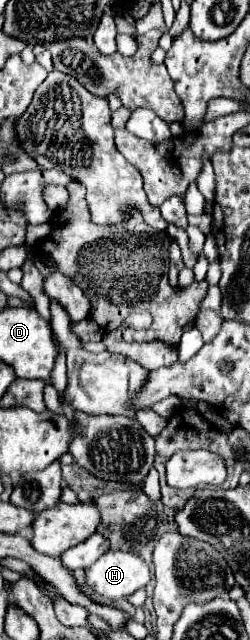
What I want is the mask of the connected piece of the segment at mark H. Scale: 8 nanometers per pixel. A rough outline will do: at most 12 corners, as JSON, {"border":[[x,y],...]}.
{"border":[[107,551],[85,571],[97,595],[143,589],[151,569],[135,553]]}

